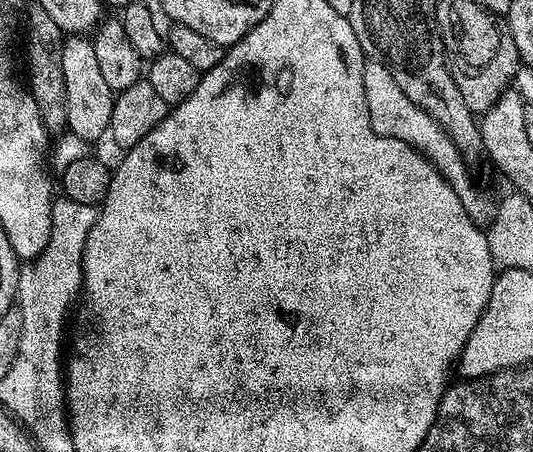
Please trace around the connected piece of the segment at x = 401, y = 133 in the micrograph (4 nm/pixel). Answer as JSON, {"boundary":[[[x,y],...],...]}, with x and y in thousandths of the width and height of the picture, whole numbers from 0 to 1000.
{"boundary":[[[685,131],[679,190],[687,199],[687,243],[694,252],[694,279],[702,296],[747,305],[790,336],[811,361],[814,376],[822,376],[822,385],[829,385],[829,394],[844,403],[844,420],[859,429],[874,473],[882,473],[891,496],[906,498],[912,487],[912,478],[908,482],[912,447],[897,438],[897,420],[880,365],[872,363],[867,341],[859,341],[859,323],[844,314],[837,288],[829,288],[829,279],[822,279],[822,270],[814,270],[814,261],[807,261],[807,252],[799,252],[792,235],[777,235],[777,226],[769,226],[769,217],[754,208],[747,181],[739,181],[739,164],[732,164],[732,155],[724,155],[724,146],[717,146],[707,133]]]}

